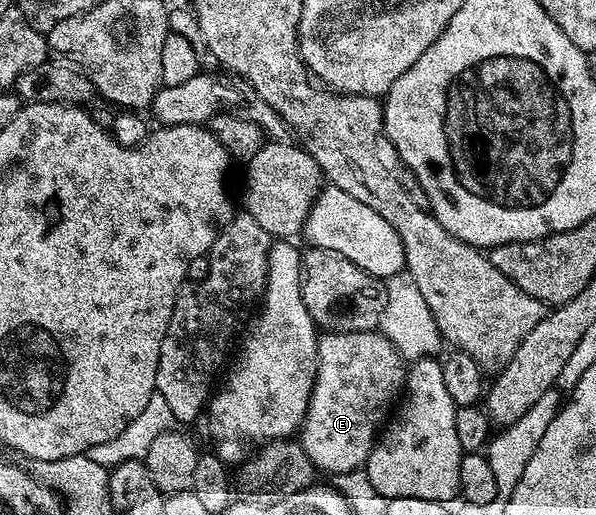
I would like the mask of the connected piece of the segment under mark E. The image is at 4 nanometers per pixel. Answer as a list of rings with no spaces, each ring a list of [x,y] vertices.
[[[380,331],[322,332],[318,336],[317,374],[313,380],[313,390],[305,419],[301,422],[299,430],[301,446],[303,451],[307,451],[314,470],[321,472],[322,469],[325,473],[336,475],[350,473],[364,466],[365,460],[369,458],[369,452],[373,449],[374,441],[378,440],[379,430],[386,424],[399,394],[405,388],[406,372],[406,362],[401,360],[395,346]]]

